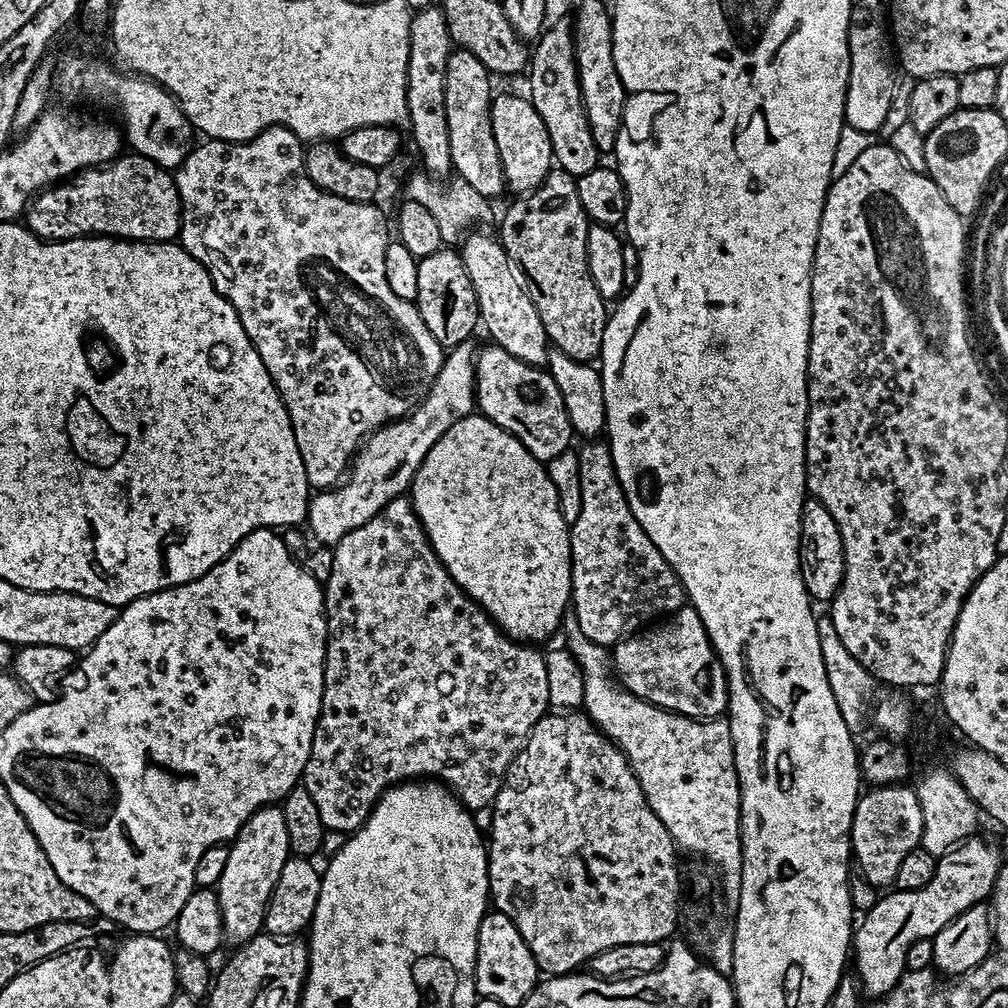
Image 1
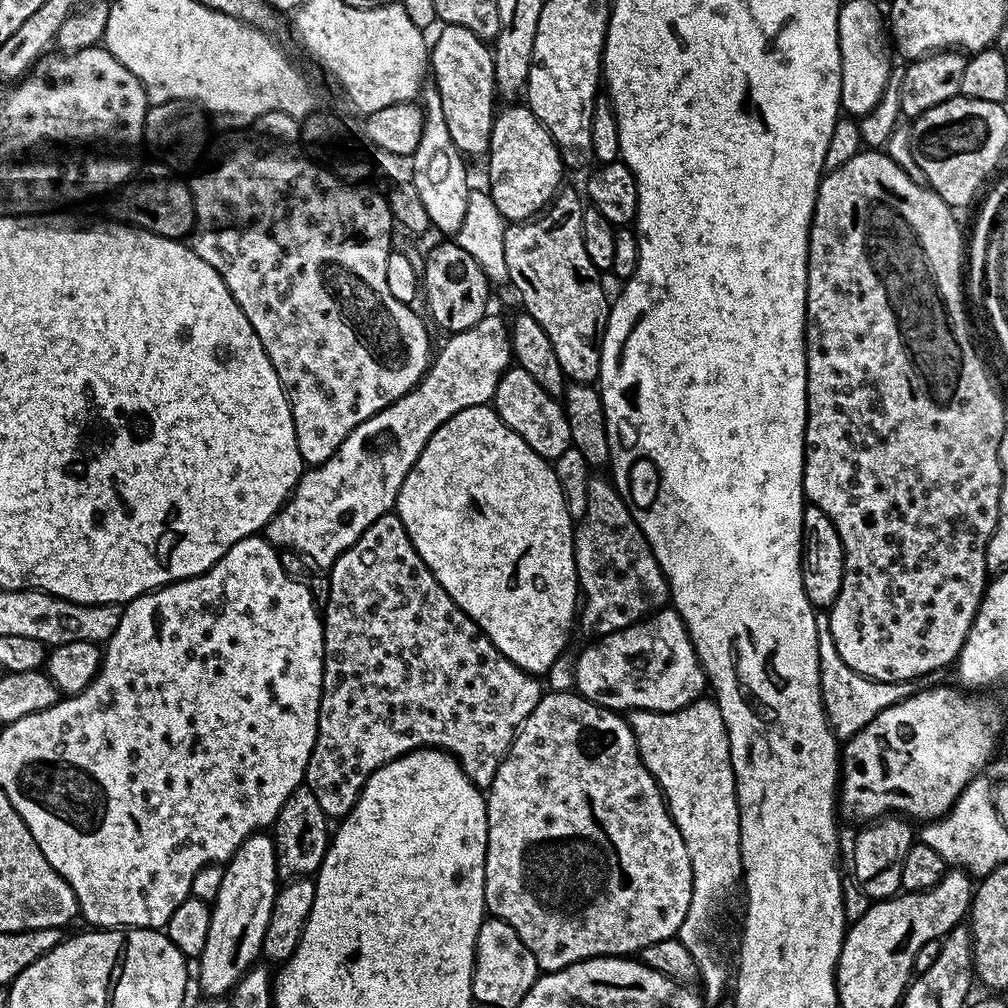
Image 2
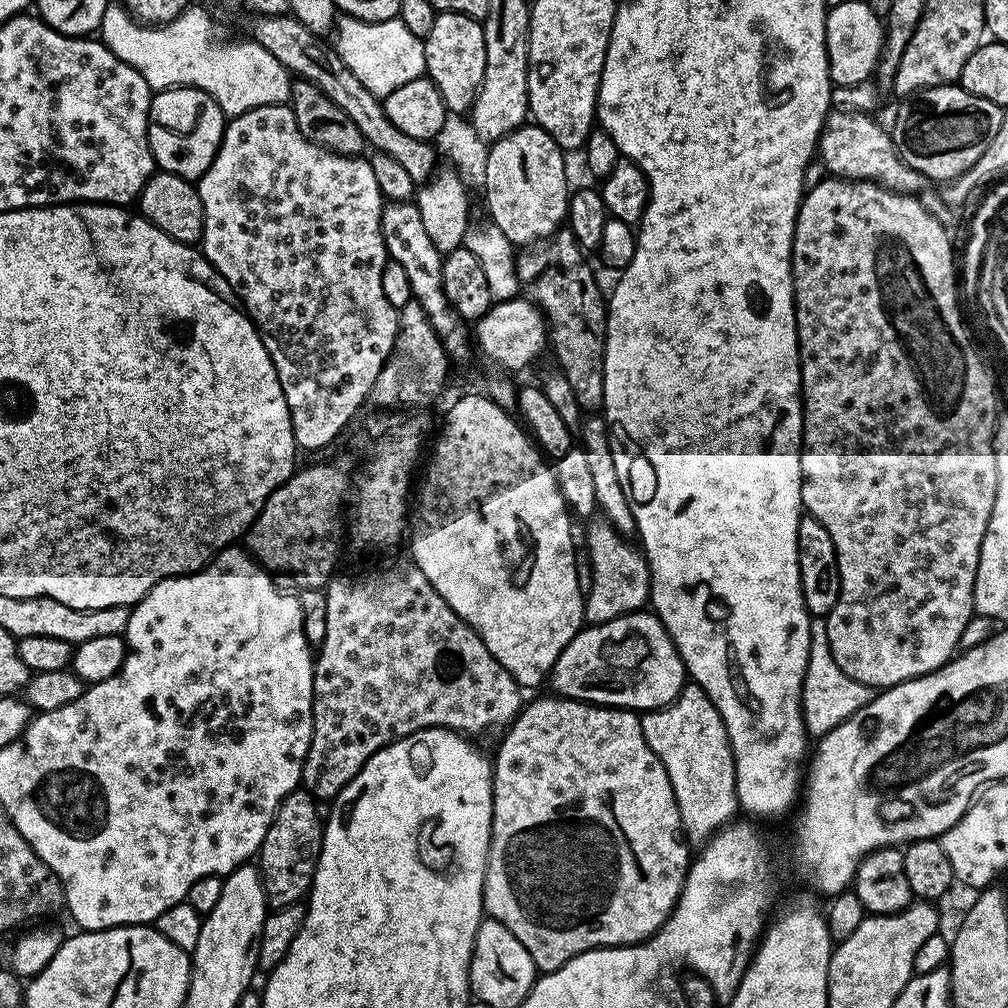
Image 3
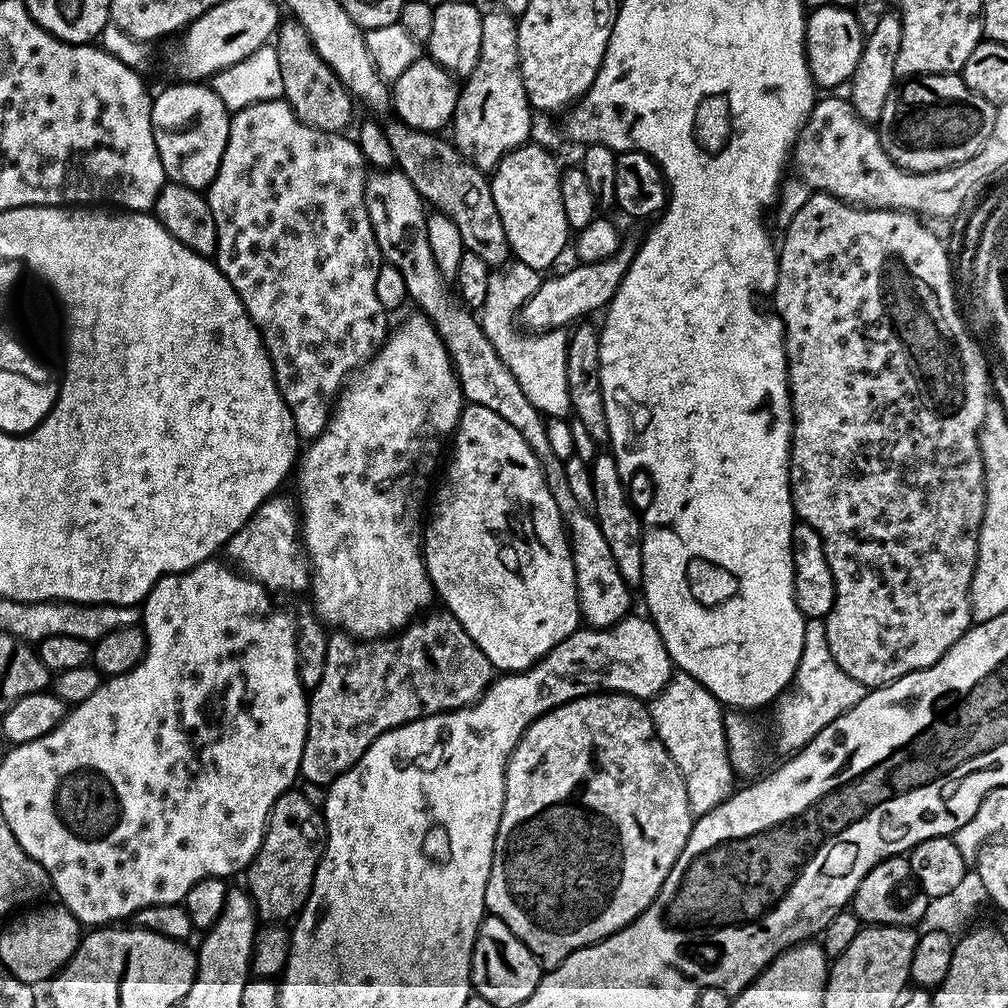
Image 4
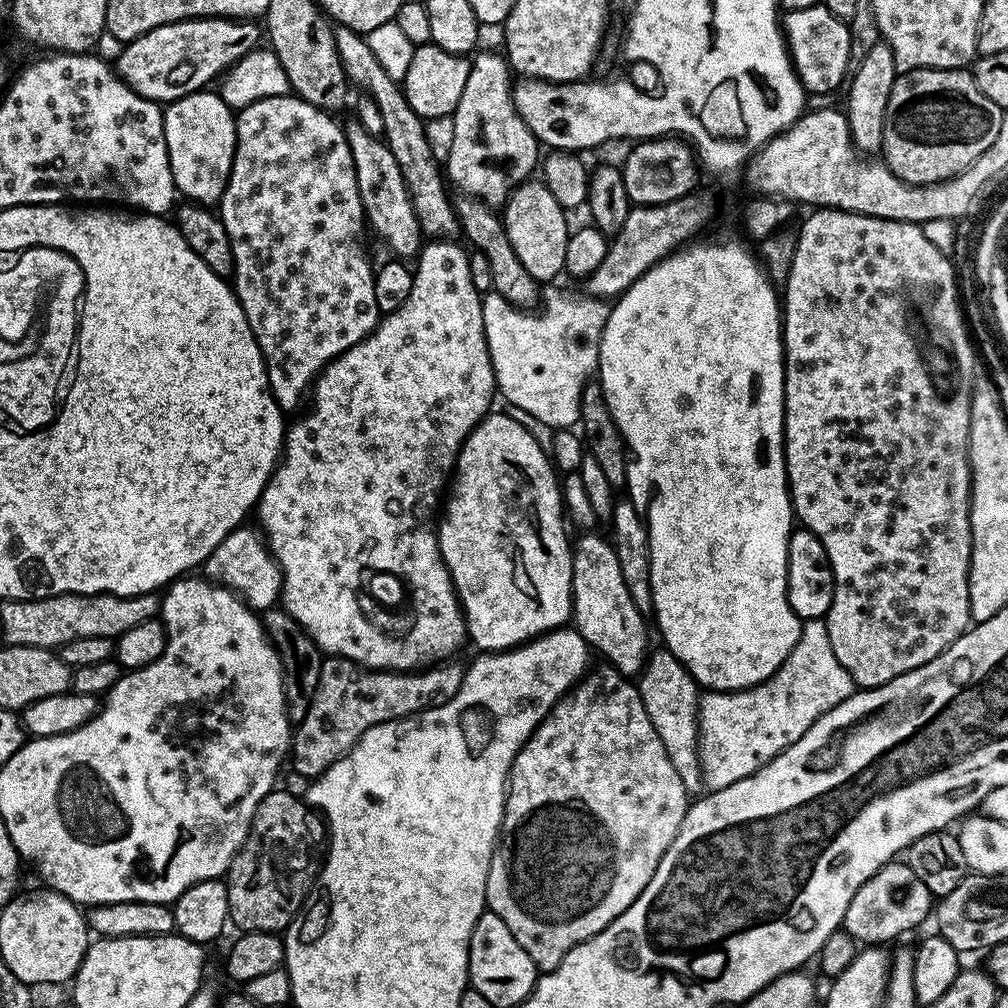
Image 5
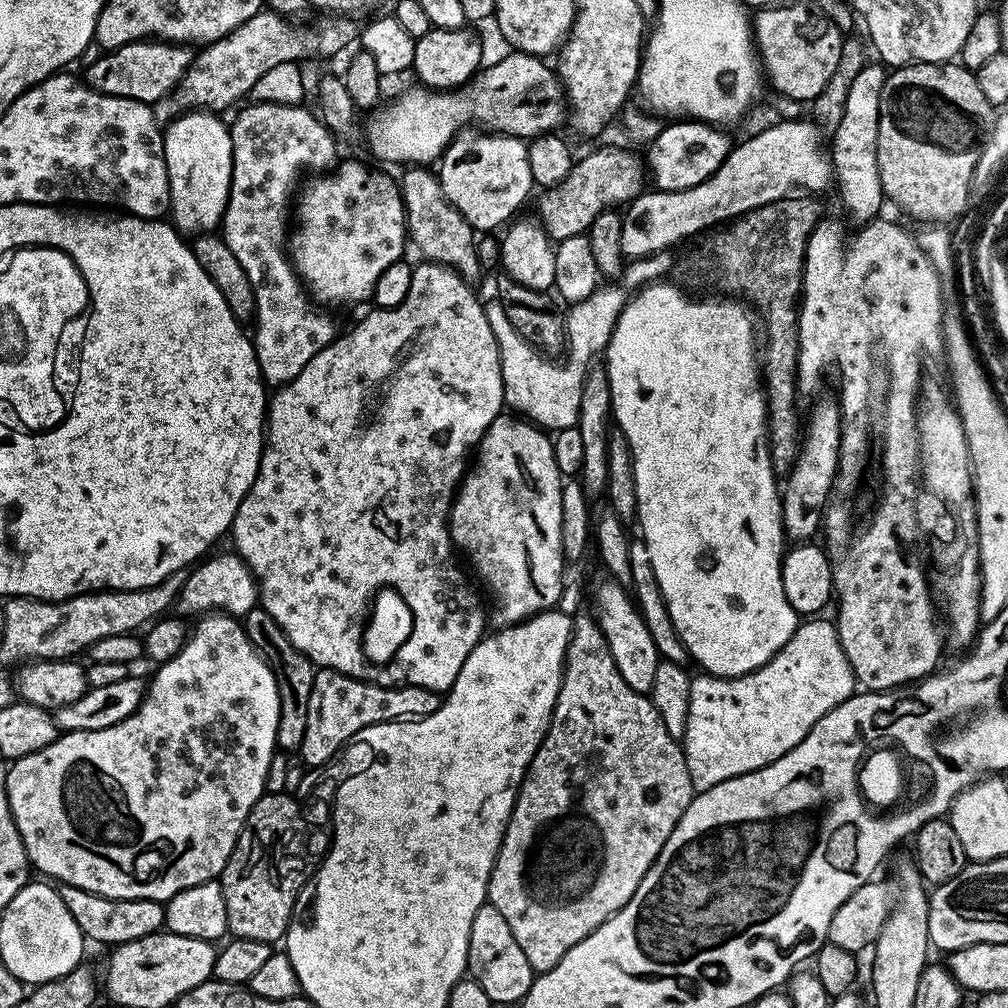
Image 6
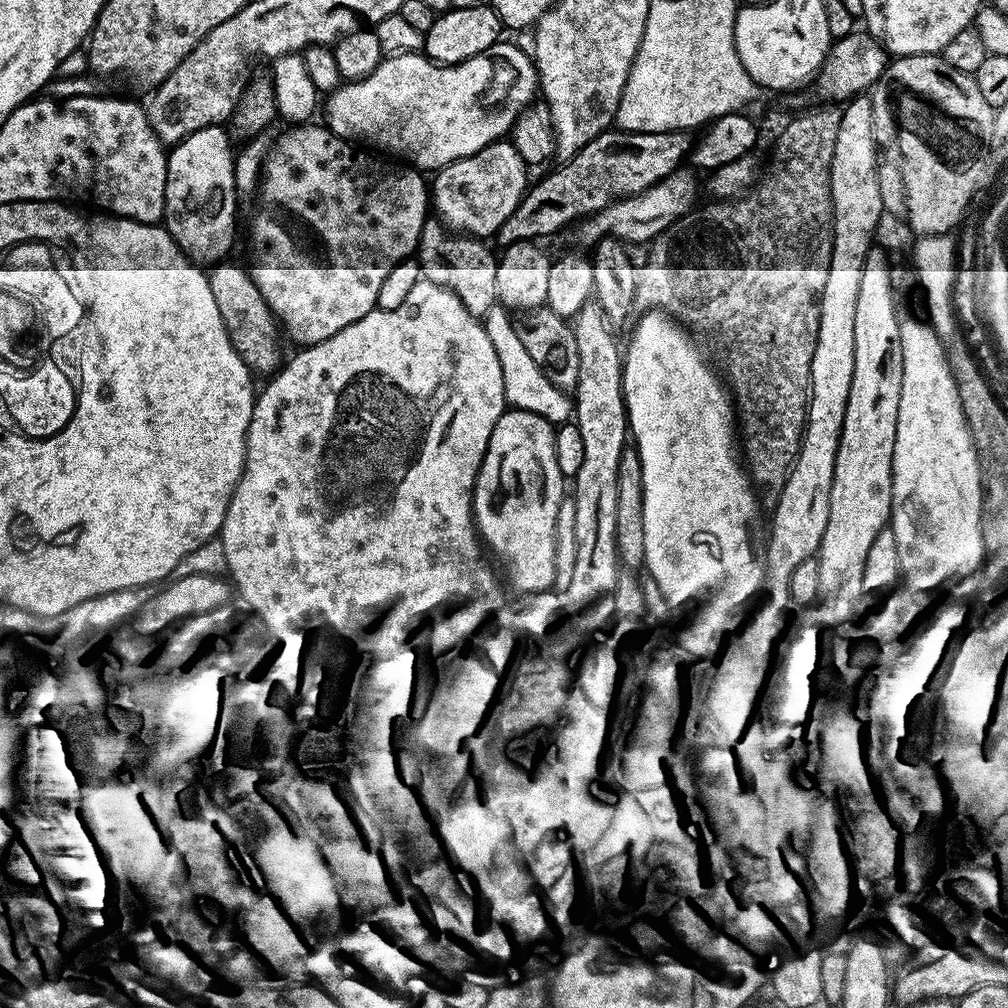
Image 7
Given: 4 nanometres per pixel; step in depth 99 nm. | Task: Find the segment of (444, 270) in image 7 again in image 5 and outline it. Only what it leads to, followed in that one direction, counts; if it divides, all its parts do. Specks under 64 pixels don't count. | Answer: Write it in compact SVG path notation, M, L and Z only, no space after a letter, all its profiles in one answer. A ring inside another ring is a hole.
M349 28L335 29L336 45L340 62L344 65L344 72L353 85L356 84L368 97L377 103L379 113L382 114L384 125L383 139L386 141L391 154L397 159L401 167L402 178L408 187L409 200L413 203L414 214L420 223L420 231L428 238L456 238L461 235L460 219L456 217L456 205L453 197L448 197L449 185L446 183L445 173L436 165L436 156L432 153L432 144L428 141L425 121L406 102L403 87L386 70L382 70L376 57L375 47L368 44L361 33Z

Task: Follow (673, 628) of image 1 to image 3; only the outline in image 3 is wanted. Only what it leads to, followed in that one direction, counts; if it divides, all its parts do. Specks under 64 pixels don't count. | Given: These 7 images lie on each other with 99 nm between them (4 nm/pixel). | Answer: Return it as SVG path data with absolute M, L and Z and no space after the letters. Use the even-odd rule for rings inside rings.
M651 610L631 612L605 624L581 628L558 654L550 677L551 691L557 696L629 710L664 708L675 700L685 683L682 658Z

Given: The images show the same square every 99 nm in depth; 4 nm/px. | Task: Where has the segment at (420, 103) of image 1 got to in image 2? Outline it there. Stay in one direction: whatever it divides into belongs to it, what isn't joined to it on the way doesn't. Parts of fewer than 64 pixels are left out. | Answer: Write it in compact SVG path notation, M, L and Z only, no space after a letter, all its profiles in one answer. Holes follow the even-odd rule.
M428 86L422 92L422 107L424 109L424 125L422 138L418 141L418 150L414 150L414 170L412 184L422 198L423 208L429 215L433 229L444 234L455 234L466 218L468 205L468 168L465 157L454 146L454 138L450 138L450 130L446 126L446 114L442 114L442 98L435 86Z

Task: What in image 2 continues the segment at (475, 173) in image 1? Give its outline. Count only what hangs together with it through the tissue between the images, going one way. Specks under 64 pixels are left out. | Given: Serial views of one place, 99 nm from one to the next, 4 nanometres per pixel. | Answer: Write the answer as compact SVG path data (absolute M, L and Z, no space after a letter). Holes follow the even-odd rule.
M444 24L441 29L430 44L430 76L436 79L433 81L442 98L442 114L446 114L450 138L454 138L460 153L468 158L483 157L490 146L492 121L498 112L492 49L466 26Z

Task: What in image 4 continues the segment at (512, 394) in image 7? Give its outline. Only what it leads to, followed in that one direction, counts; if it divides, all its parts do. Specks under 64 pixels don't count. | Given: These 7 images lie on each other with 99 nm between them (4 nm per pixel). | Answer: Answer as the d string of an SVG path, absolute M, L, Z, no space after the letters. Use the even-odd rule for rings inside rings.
M519 262L509 263L503 270L493 271L490 287L486 290L486 302L478 309L478 319L498 357L514 374L515 381L529 402L545 417L564 418L570 412L570 394L566 386L569 333L557 330L525 334L518 327L521 306L534 295L541 282L542 276L537 269Z

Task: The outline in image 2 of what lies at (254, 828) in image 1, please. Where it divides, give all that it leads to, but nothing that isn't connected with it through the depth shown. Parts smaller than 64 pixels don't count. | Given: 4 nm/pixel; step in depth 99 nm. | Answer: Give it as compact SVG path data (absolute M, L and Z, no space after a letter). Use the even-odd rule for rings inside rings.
M267 831L256 832L242 842L223 869L222 886L211 905L210 934L206 934L206 946L198 964L201 990L208 996L227 997L261 955L260 947L278 887L275 839Z

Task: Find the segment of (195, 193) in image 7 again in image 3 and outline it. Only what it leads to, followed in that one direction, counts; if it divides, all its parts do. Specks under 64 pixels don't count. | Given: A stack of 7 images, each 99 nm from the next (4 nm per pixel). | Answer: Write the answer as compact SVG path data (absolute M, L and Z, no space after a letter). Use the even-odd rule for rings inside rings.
M167 88L164 92L155 93L148 111L148 145L156 160L157 169L170 174L178 174L193 182L199 181L200 176L206 174L206 170L210 170L210 162L214 162L214 158L218 154L220 143L224 137L225 123L226 117L218 106L218 102L214 102L214 98L210 98L210 94L206 94L202 90Z

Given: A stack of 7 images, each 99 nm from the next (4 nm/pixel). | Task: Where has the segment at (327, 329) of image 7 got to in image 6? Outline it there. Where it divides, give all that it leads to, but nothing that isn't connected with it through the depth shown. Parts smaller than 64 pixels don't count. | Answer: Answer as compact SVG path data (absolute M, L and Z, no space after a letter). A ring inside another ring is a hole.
M341 159L327 174L317 175L313 179L316 181L304 193L299 193L294 204L294 227L286 241L288 255L300 283L320 306L371 301L378 278L382 278L382 270L402 259L404 243L407 245L410 240L399 183L386 173L375 172L362 161L352 159Z

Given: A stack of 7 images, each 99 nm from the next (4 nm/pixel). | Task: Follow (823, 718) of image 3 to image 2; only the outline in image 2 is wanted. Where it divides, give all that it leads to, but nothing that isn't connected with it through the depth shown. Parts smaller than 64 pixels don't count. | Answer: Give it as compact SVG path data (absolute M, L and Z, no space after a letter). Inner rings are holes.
M820 614L816 617L818 630L818 662L820 663L820 693L824 703L824 713L828 716L828 724L836 733L837 741L847 742L862 726L874 722L882 710L902 703L906 698L924 691L926 684L923 679L902 680L899 684L871 680L846 666L842 662L842 654L838 654L838 646L834 646L834 638L830 634L830 622L827 615Z

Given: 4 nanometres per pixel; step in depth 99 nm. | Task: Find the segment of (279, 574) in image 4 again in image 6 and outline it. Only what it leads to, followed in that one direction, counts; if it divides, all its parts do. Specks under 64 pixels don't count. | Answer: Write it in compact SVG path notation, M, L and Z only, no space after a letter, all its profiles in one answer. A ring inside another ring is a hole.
M227 551L221 556L209 555L203 563L193 567L183 577L185 578L184 585L181 588L179 585L178 595L175 597L177 610L185 612L185 614L180 614L185 617L192 615L195 617L197 614L220 613L243 618L246 614L250 614L250 610L258 606L258 585L251 570L246 566L244 559L236 555L235 551Z

